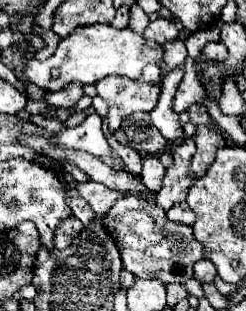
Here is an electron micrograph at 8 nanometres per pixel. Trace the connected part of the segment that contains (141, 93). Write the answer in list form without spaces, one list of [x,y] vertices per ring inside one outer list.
[[[152,64],[144,68],[139,80],[123,76],[107,76],[99,80],[95,86],[99,96],[109,104],[109,130],[115,132],[133,112],[151,112],[159,100],[161,80],[161,70]]]

